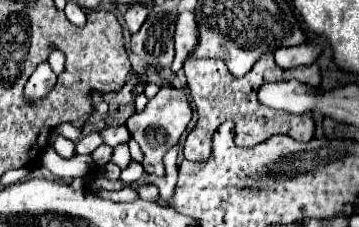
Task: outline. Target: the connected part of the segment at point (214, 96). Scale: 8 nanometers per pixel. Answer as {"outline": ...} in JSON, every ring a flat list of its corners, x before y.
{"outline":[[267,51,261,55,261,59,253,65,249,73,243,77,233,77,225,65,223,59,187,59,185,61,185,77,191,93,191,101,197,107,199,121,195,129,187,135,183,155,189,161,207,161,213,151,213,133,219,129,219,125,227,119,235,121,235,131,237,131,237,145,257,145,263,143,265,139,285,133,291,135,297,141,311,141,315,135,315,119,311,113,301,113,293,115,287,111,275,111,257,99,257,89,263,83,275,83,275,81,289,81,289,79,299,79,305,85,319,87,321,85,321,71,319,65,311,65,307,69,295,69,295,71,283,71,275,65,273,53]]}

